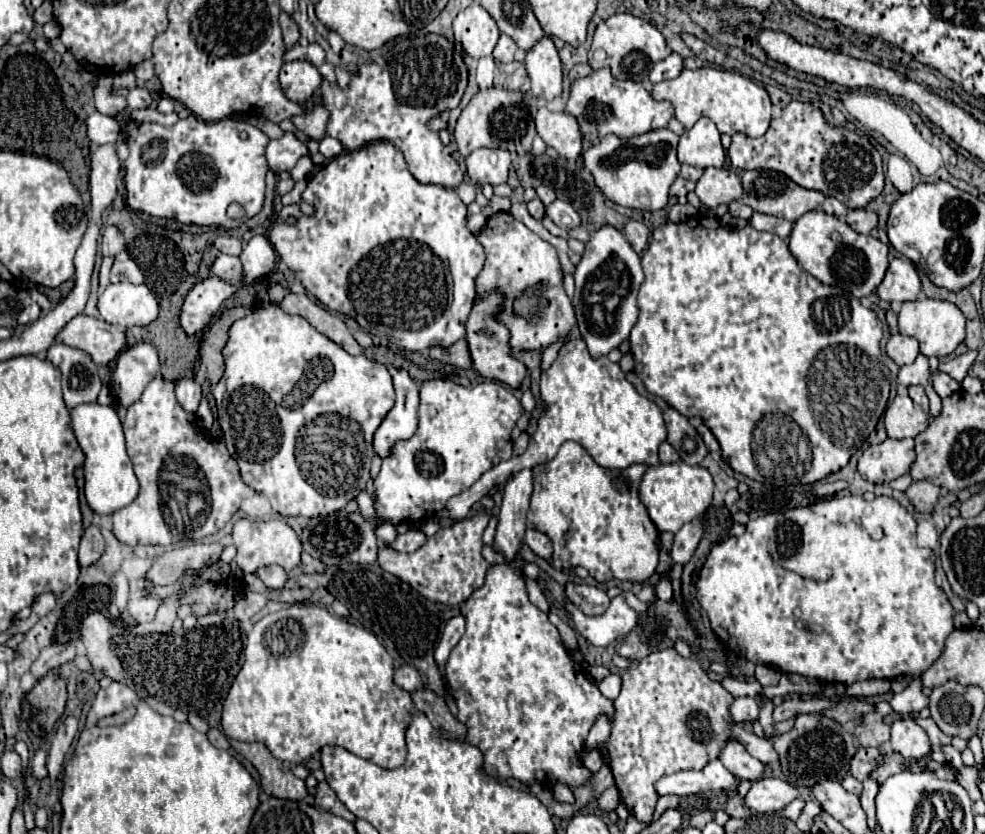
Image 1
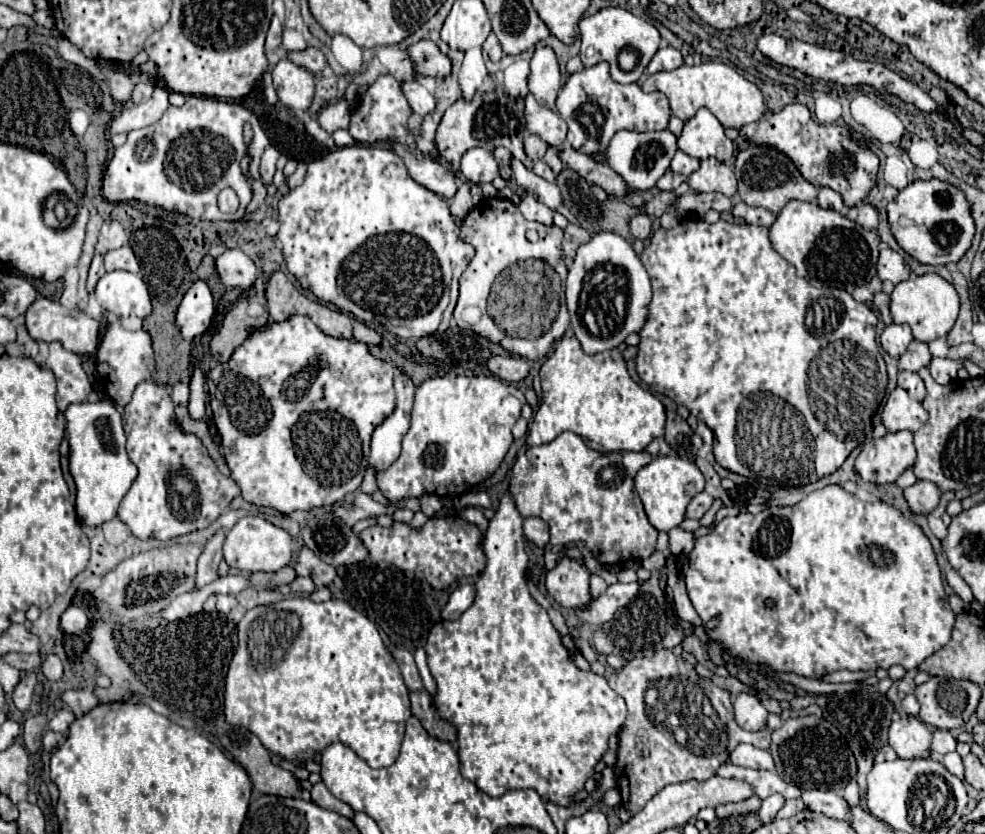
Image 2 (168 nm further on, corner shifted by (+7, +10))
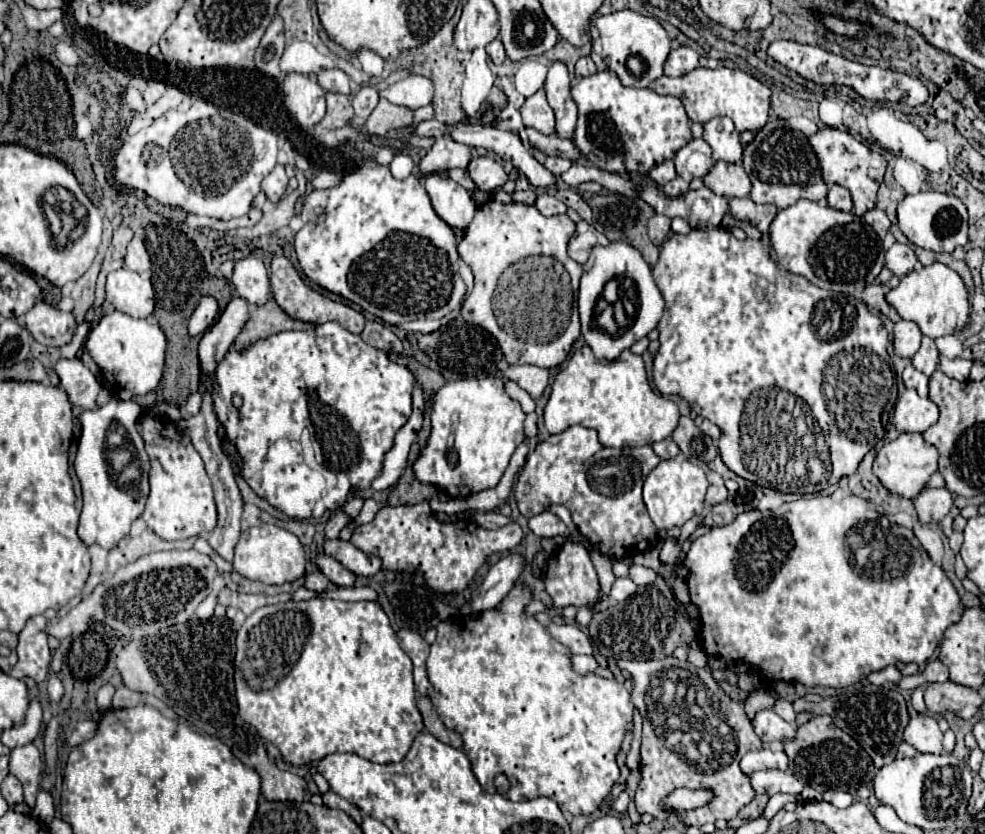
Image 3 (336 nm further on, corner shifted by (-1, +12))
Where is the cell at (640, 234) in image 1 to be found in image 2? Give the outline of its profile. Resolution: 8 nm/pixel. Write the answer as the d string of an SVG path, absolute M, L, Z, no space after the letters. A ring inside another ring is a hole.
M646 214L634 216L632 222L630 222L630 232L632 232L636 238L646 240L646 238L652 234L652 220L650 220Z

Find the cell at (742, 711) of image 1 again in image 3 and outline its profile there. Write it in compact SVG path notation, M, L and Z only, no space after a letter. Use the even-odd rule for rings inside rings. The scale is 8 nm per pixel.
M772 708L756 712L752 726L764 744L770 744L774 740L782 742L782 738L794 738L794 730L796 730L796 726L784 722Z

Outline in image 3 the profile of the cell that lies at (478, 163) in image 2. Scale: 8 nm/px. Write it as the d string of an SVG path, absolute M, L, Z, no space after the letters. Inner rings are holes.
M488 156L472 158L468 172L470 172L470 178L476 182L478 190L484 190L484 192L494 192L508 180L508 174L504 172L504 168L494 158L488 158Z

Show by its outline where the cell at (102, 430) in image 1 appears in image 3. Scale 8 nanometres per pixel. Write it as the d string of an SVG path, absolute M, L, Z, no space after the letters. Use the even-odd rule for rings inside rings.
M112 398L106 406L86 410L80 416L82 422L82 436L78 442L78 452L74 460L76 476L82 484L82 498L84 508L80 514L80 526L78 534L80 538L92 546L98 544L106 550L114 548L118 540L122 540L130 532L130 524L142 514L144 500L146 500L146 474L148 474L148 454L142 444L142 436L136 428L136 422L140 418L140 406L136 402L124 402L118 398ZM128 440L136 440L136 460L142 464L142 480L138 484L126 484L120 486L108 472L106 462L106 450L118 448L118 444L128 444Z

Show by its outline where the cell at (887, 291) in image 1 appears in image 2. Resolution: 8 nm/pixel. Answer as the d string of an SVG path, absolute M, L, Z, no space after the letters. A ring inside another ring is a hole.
M882 248L880 260L878 260L878 276L880 276L880 280L890 280L892 284L898 284L898 282L908 280L910 266L892 248Z

